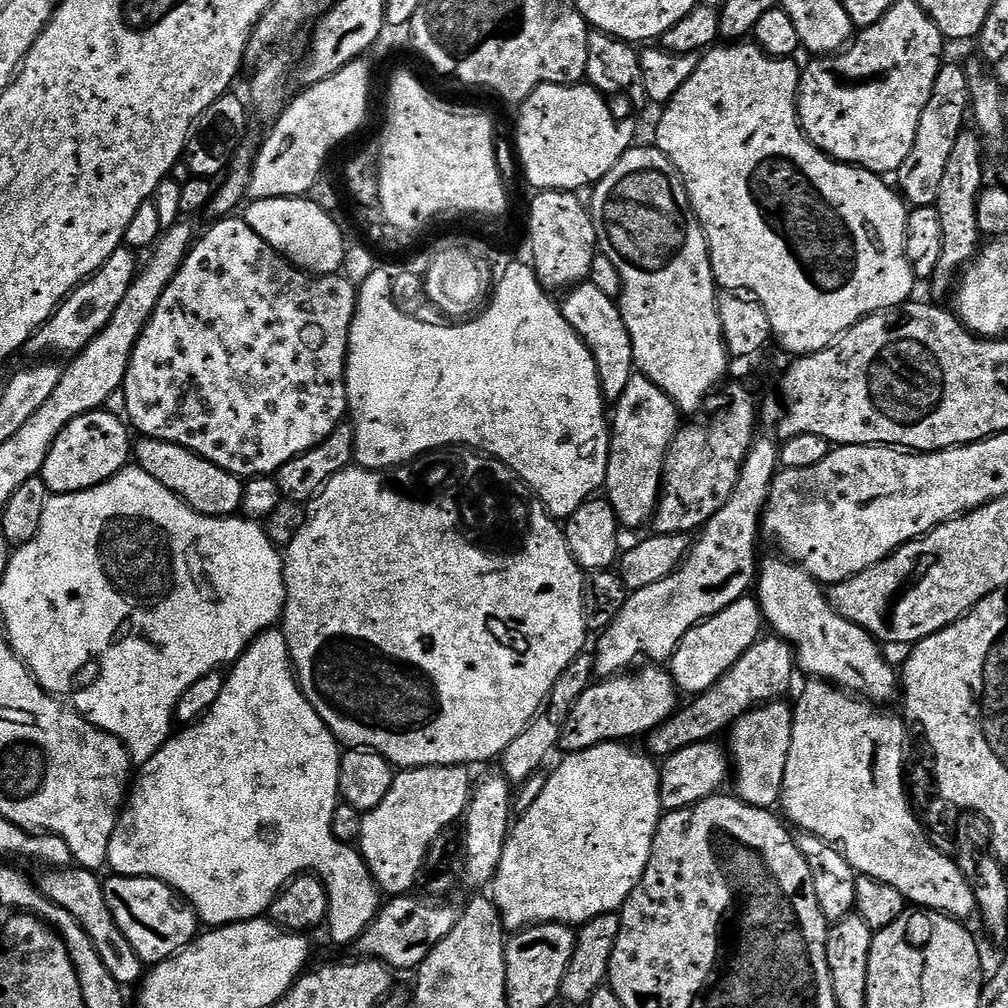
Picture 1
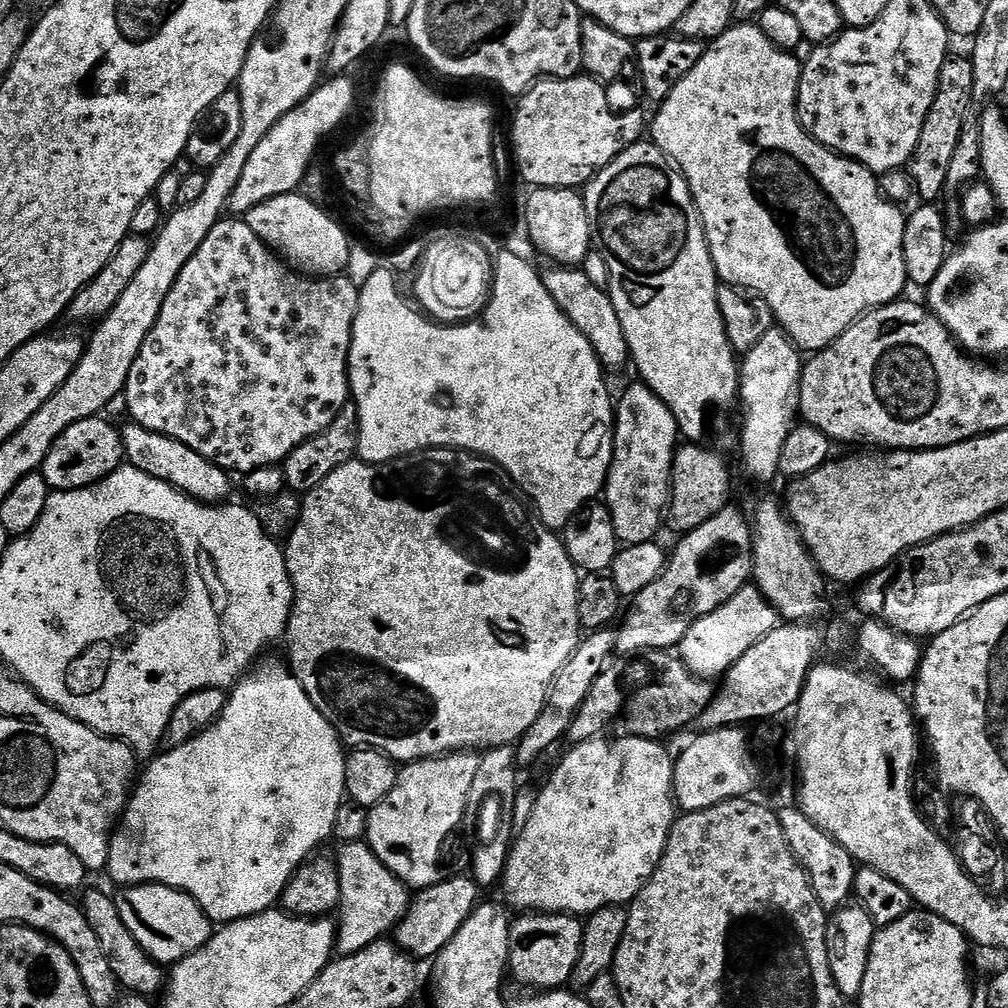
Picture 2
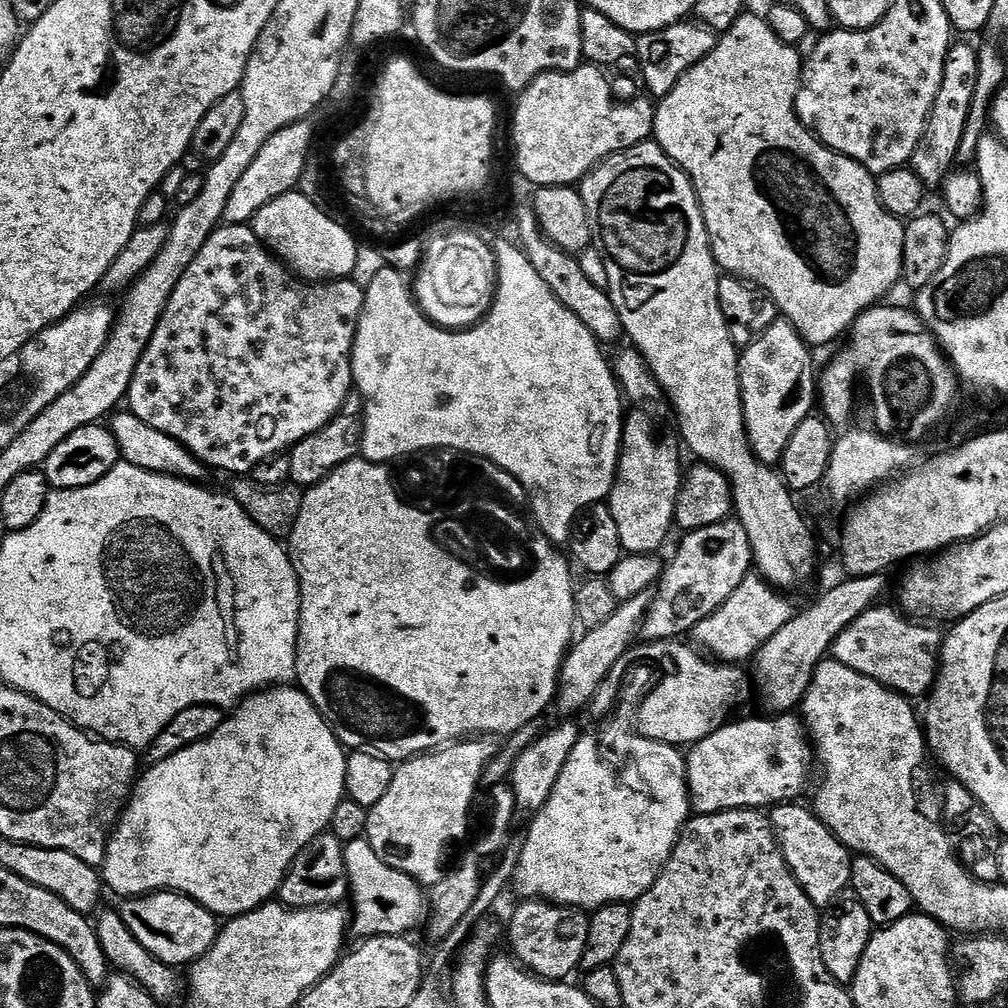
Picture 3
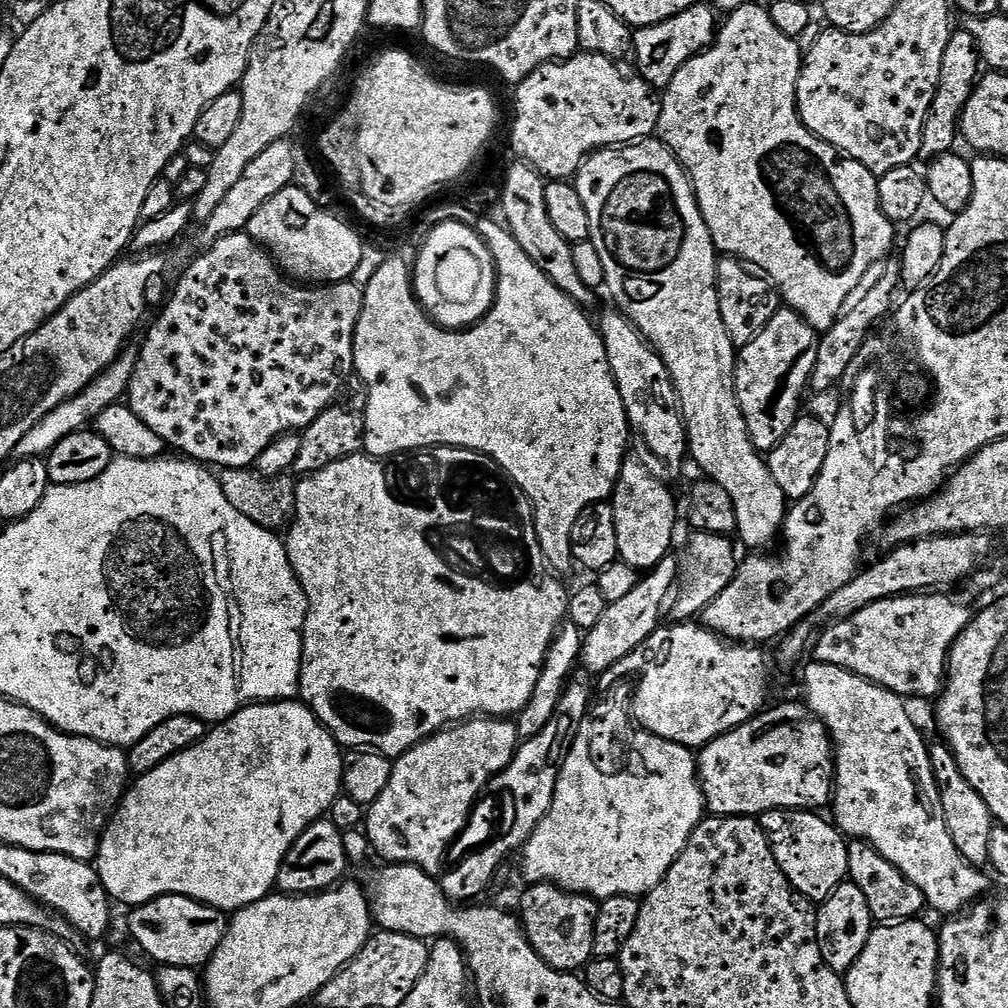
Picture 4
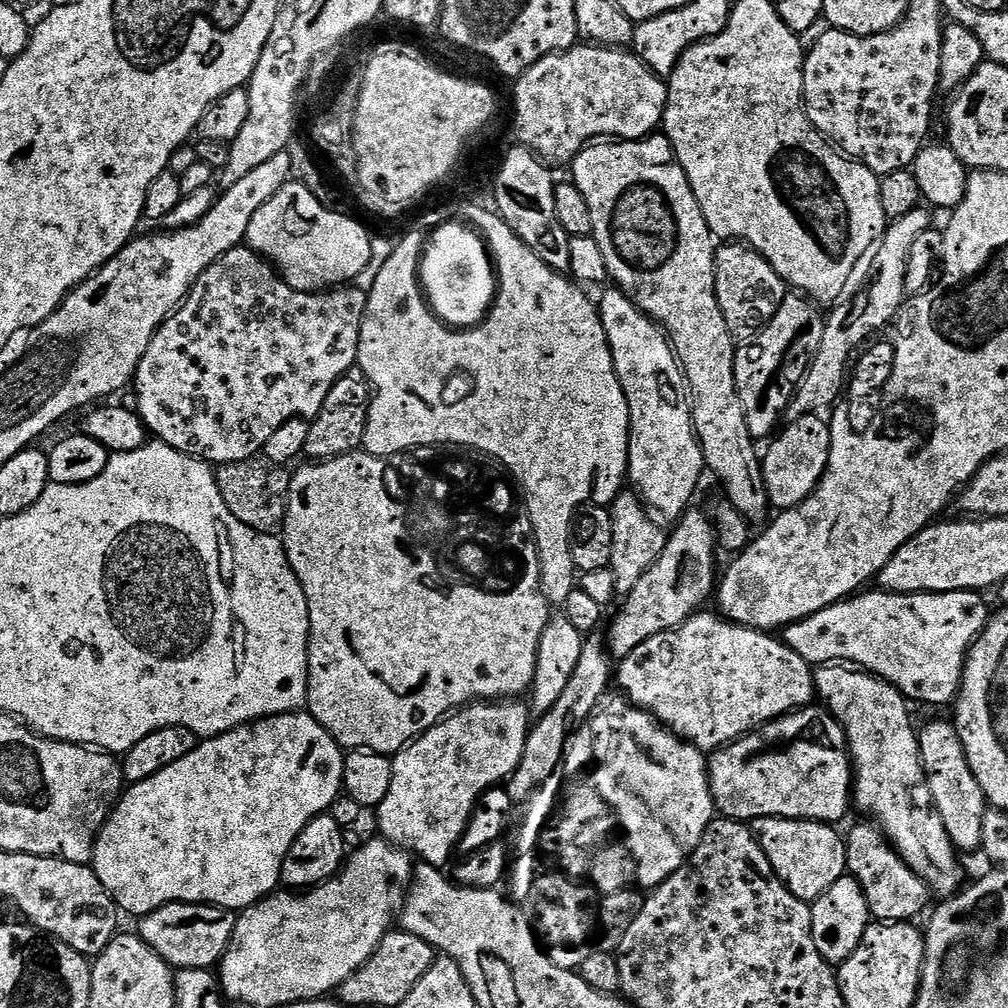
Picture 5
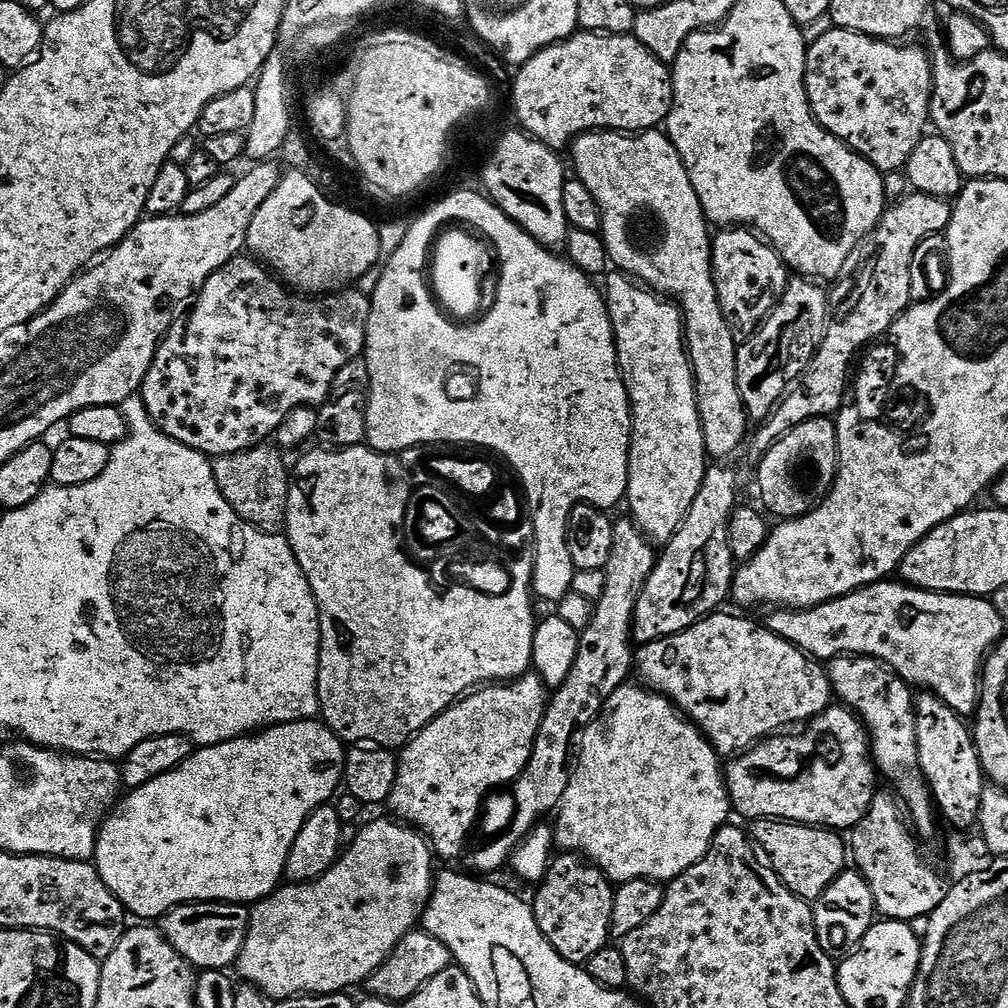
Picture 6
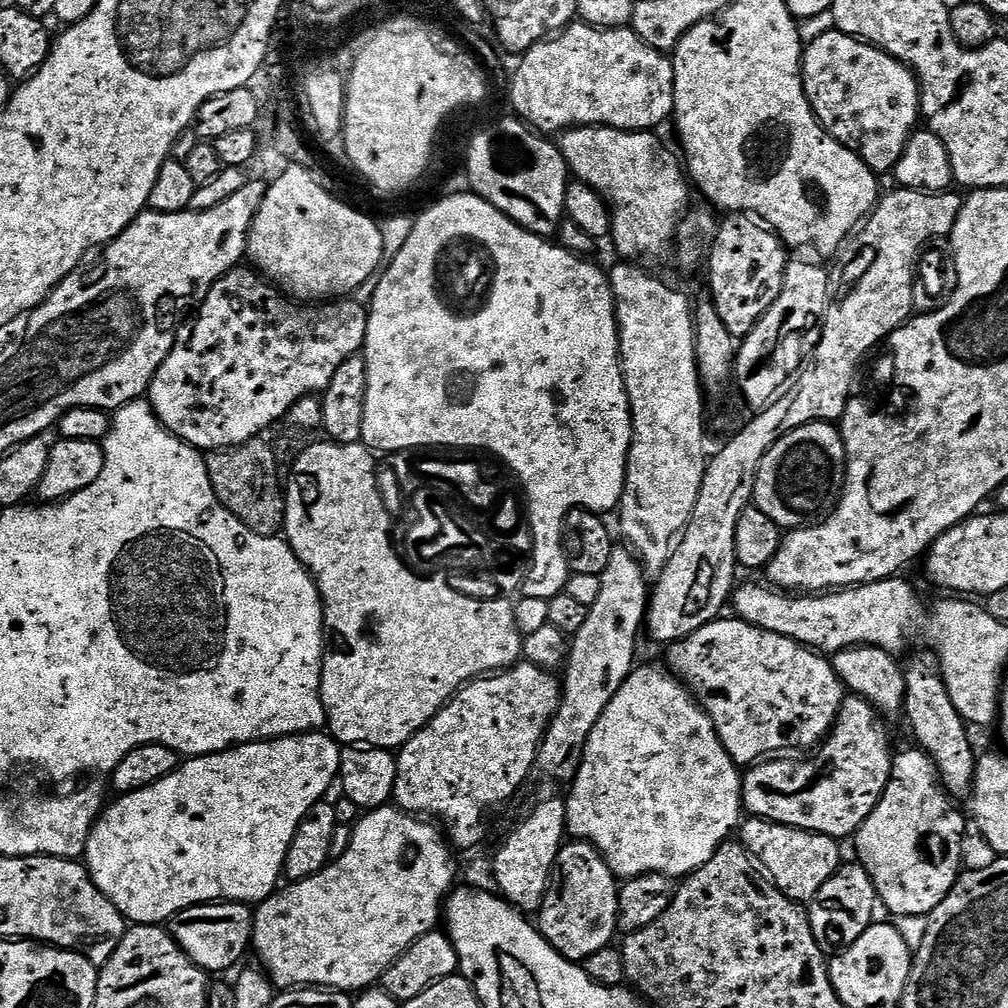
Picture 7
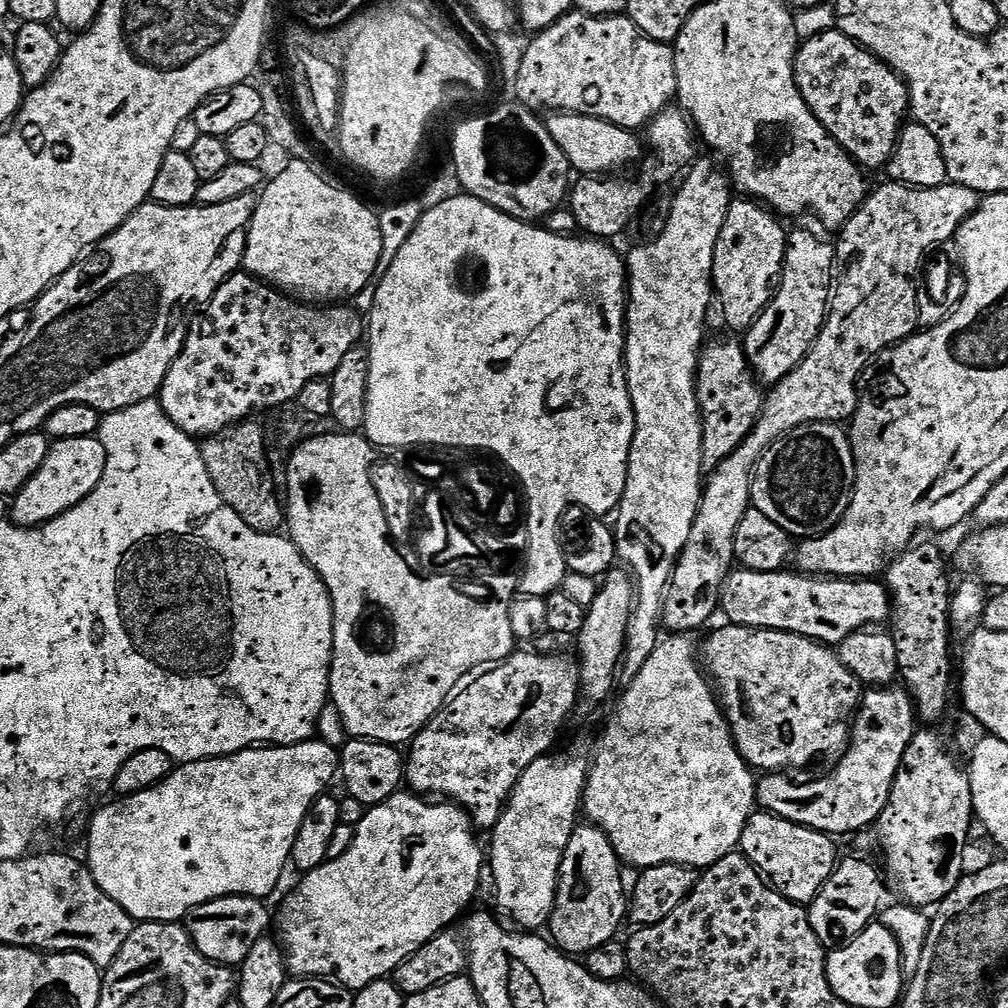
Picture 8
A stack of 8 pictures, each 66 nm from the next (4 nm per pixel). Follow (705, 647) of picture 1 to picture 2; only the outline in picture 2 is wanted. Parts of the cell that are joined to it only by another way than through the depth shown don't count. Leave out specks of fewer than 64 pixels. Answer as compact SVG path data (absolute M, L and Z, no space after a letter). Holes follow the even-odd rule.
M749 582L742 590L738 590L738 594L734 594L734 598L718 606L718 610L698 618L698 622L694 622L690 630L686 630L678 645L678 656L701 680L716 682L719 676L721 679L730 671L734 662L742 658L742 654L746 654L746 650L750 650L750 646L754 646L754 642L766 638L766 634L770 634L770 630L776 627L776 611L772 609L767 598L758 591L755 583Z

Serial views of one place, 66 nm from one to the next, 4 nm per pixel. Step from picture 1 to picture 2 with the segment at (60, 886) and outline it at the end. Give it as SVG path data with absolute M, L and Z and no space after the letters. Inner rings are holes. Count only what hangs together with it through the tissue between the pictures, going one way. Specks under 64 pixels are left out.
M87 892L83 893L85 894L84 902L82 901L83 912L90 926L94 926L94 934L98 936L98 942L102 942L106 958L110 958L110 970L114 970L114 978L119 982L121 989L125 993L145 998L152 997L156 991L159 993L166 984L165 969L157 964L150 954L146 954L146 950L138 946L130 930L126 930L126 924L122 922L122 918L118 918L116 901L111 895L107 896L104 892Z

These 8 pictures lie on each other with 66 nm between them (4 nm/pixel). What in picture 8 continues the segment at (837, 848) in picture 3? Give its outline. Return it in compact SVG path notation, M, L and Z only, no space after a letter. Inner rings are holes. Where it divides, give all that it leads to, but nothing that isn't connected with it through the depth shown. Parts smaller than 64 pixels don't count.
M756 810L742 830L738 848L777 892L795 904L808 906L836 869L836 844L837 841L825 832L795 824L772 812Z

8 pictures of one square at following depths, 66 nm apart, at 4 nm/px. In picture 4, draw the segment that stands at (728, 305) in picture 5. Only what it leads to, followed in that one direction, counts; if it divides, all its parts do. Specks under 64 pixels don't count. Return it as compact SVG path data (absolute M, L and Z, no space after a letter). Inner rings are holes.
M724 256L716 265L716 289L718 290L718 310L722 314L722 322L726 326L726 334L730 334L737 349L745 348L766 326L770 326L770 318L778 314L782 306L780 291L767 276L753 270L743 260L735 256Z

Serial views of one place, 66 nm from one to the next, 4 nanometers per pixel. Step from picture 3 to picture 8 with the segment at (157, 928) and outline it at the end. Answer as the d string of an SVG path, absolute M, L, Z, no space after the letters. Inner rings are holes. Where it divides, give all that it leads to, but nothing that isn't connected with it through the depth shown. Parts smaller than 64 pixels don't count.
M223 896L217 900L206 902L197 908L192 908L188 911L186 917L186 927L193 946L207 960L212 960L215 964L239 966L246 958L246 954L250 954L250 950L254 947L254 942L265 939L267 932L264 931L270 928L270 912L268 916L268 908L264 904L267 903L263 899L255 896Z

